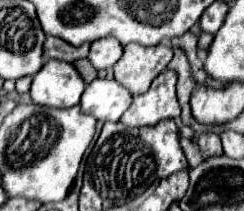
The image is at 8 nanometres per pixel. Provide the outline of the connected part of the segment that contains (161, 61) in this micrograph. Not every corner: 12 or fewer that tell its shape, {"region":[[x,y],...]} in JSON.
{"region":[[126,44],[114,64],[132,96],[144,94],[172,60],[168,46]]}

